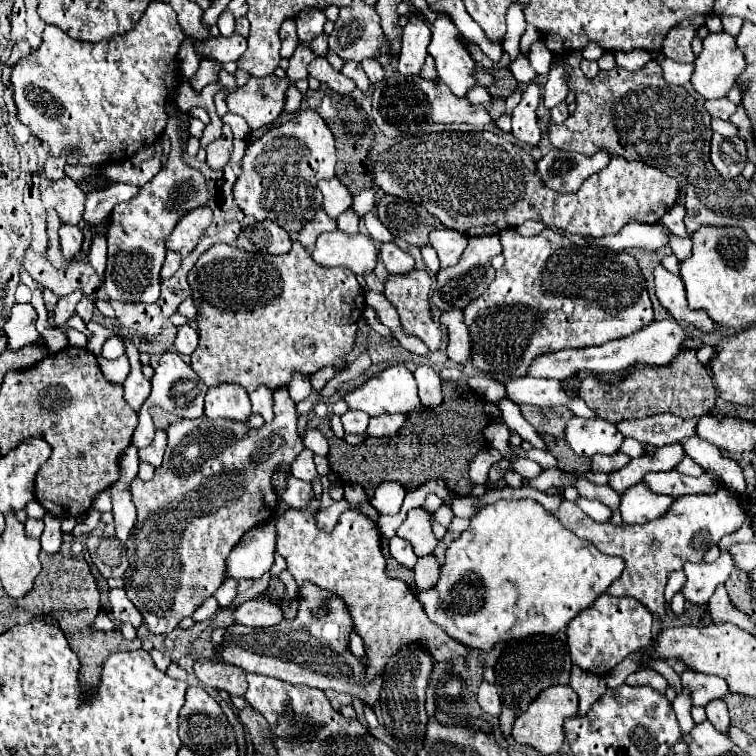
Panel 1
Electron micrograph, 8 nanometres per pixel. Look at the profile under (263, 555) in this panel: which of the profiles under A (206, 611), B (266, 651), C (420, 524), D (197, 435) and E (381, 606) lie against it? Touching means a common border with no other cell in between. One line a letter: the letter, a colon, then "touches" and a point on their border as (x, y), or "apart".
A: apart
B: apart
C: apart
D: touches (240, 539)
E: touches (277, 535)

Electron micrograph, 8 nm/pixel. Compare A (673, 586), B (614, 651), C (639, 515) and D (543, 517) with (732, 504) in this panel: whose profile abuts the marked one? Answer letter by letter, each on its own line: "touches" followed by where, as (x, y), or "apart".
A: touches (666, 583)
B: touches (634, 598)
C: touches (654, 519)
D: touches (595, 545)

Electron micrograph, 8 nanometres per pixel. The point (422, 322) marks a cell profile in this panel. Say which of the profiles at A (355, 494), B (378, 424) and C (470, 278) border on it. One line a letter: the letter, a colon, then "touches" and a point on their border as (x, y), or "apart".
A: apart
B: apart
C: touches (430, 295)

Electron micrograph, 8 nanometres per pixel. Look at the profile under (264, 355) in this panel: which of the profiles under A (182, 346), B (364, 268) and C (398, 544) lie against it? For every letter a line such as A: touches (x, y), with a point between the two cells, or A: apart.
A: touches (196, 345)
B: touches (331, 267)
C: apart

